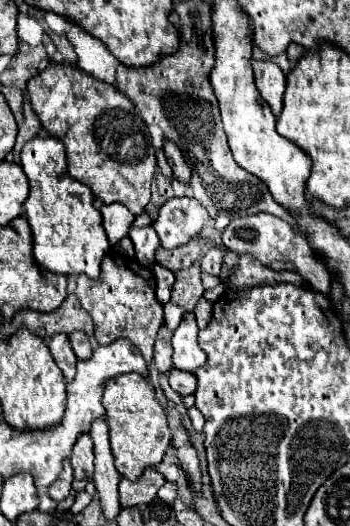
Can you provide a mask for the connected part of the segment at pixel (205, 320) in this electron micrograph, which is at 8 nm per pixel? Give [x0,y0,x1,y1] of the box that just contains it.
[193,298,211,330]

